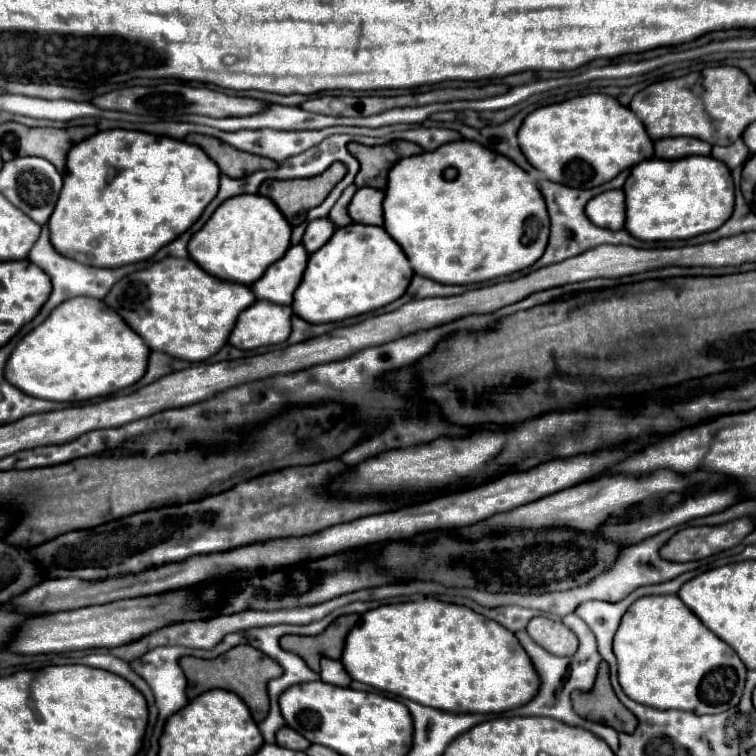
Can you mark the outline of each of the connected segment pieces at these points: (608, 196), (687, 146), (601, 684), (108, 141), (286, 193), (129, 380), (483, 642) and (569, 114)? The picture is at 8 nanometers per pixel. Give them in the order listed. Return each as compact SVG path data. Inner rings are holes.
M609 190L591 198L585 206L587 218L607 230L621 230L625 224L625 194L623 190Z
M673 138L673 140L657 140L655 142L655 158L663 160L679 160L687 156L709 156L711 146L705 144L703 140L693 140L693 138Z
M603 662L599 666L599 676L591 692L573 692L573 708L579 716L587 720L601 722L615 728L617 732L631 734L637 728L637 718L617 700L613 686L609 682L609 666Z
M103 130L97 132L93 136L89 136L87 140L75 144L69 150L67 156L67 170L63 174L63 188L59 194L59 200L55 204L55 210L49 218L49 230L51 230L51 242L55 244L55 250L67 258L85 258L87 254L93 254L91 262L83 262L89 266L105 266L105 268L117 268L117 266L125 266L131 262L139 262L145 260L149 256L153 256L161 246L173 242L177 236L181 236L205 210L205 206L215 198L217 188L219 188L219 166L203 152L203 148L195 146L195 144L187 144L183 140L175 140L169 136L155 136L155 134L145 134L145 132L135 132L135 130Z
M341 162L331 164L323 174L303 180L265 180L259 194L273 200L291 226L305 222L305 210L319 206L333 186L345 176L347 168Z
M79 296L59 304L43 324L33 328L17 342L15 350L5 362L5 380L35 398L55 402L83 402L115 394L135 384L145 374L147 356L149 348L145 348L145 342L121 320L121 316L115 316L111 308L105 308L103 300Z
M439 600L387 604L365 612L345 640L341 662L357 682L445 712L489 714L513 710L531 702L541 686L539 672L513 632L467 606L445 604Z
M605 94L577 96L537 108L523 120L517 138L521 152L533 168L547 180L571 188L601 186L625 168L653 156L653 142L641 120L629 108Z

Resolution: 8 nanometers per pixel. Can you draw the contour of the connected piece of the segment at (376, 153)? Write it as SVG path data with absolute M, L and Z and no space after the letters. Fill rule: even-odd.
M397 140L383 146L363 146L363 144L351 142L347 148L361 164L361 170L355 176L355 186L357 188L369 186L377 190L385 188L387 172L397 160L423 152L419 144L413 144L407 140Z

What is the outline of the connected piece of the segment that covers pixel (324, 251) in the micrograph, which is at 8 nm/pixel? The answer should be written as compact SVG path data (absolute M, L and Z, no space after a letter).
M349 224L337 228L327 244L309 256L291 308L293 314L311 324L341 322L397 300L407 290L411 278L413 270L409 268L409 260L381 226Z

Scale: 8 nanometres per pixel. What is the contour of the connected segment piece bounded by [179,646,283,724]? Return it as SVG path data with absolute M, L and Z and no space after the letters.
M235 646L229 652L213 658L213 660L201 660L201 658L181 658L181 668L187 676L187 696L189 700L195 700L199 694L215 688L223 688L229 692L235 692L251 710L253 720L259 724L265 720L269 712L269 694L267 694L267 684L273 678L279 678L283 674L283 668L263 652L255 650L253 646Z

